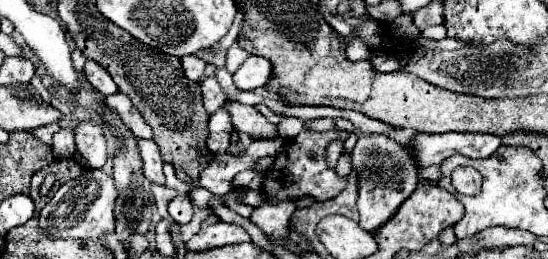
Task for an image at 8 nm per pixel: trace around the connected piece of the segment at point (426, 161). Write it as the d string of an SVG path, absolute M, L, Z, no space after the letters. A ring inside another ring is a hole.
M447 132L447 134L415 134L409 142L419 158L423 168L441 164L453 154L461 154L467 158L489 158L499 146L501 138L493 134L463 134L463 132Z

